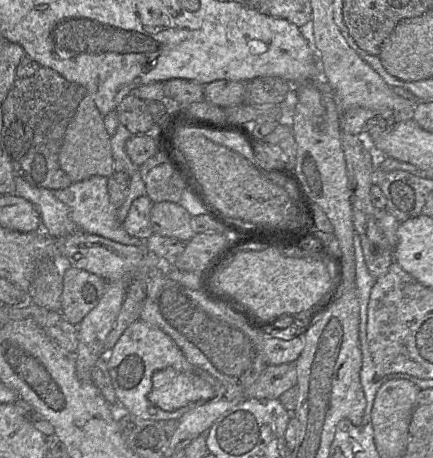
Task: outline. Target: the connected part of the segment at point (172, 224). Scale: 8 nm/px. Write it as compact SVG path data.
M156 202L150 211L150 224L155 234L188 242L196 234L191 227L191 214L179 203Z

